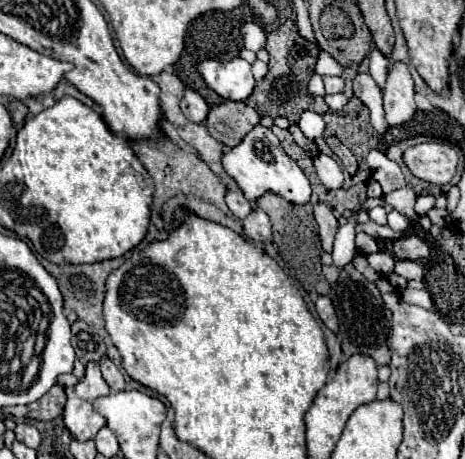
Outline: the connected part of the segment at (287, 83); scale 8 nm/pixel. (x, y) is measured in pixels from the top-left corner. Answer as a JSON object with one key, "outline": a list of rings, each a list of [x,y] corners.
{"outline":[[[289,18],[279,25],[275,31],[267,35],[267,53],[269,53],[269,73],[257,83],[257,91],[249,97],[249,107],[253,107],[261,117],[287,117],[291,121],[297,121],[305,109],[317,111],[317,99],[309,97],[305,91],[305,83],[315,71],[315,55],[317,49],[311,45],[311,55],[307,55],[303,61],[289,59],[289,45],[291,43],[303,43],[303,37],[295,26],[294,18]]]}

